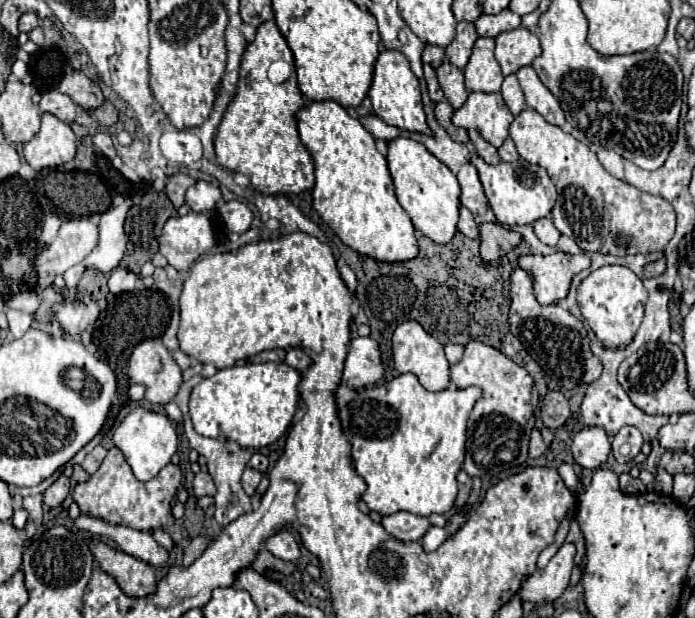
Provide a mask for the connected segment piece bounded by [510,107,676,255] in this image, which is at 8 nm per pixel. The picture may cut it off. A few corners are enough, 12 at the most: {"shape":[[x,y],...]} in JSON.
{"shape":[[526,107],[522,159],[558,189],[554,225],[582,251],[662,251],[676,213],[610,175]]}

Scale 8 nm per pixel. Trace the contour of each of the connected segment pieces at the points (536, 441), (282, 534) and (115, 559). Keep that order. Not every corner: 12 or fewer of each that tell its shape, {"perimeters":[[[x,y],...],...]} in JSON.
{"perimeters":[[[538,429],[530,431],[530,453],[538,459],[546,453]],[[276,531],[266,549],[284,561],[296,561],[300,547],[290,531]],[[94,539],[94,561],[130,597],[156,589],[150,565]]]}

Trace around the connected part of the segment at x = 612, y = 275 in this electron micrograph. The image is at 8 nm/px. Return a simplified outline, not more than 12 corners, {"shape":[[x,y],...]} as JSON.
{"shape":[[604,265],[576,299],[606,349],[642,323],[646,289],[630,269]]}

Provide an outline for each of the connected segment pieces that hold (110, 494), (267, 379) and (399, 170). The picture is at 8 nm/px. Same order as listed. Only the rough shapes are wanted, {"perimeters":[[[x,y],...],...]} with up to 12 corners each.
{"perimeters":[[[112,447],[76,483],[80,511],[152,531],[174,523],[182,481],[168,463],[150,481],[132,475]],[[286,363],[220,369],[190,395],[194,429],[244,449],[298,409]],[[388,141],[396,197],[436,243],[456,233],[460,185],[422,143]]]}

